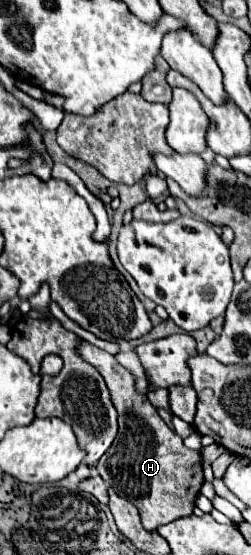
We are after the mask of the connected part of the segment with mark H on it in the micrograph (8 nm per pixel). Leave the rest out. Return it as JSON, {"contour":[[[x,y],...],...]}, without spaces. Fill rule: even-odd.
{"contour":[[[87,341],[81,343],[79,353],[85,361],[101,371],[119,415],[119,433],[115,443],[97,463],[97,471],[103,481],[139,509],[143,527],[147,531],[155,531],[159,525],[191,515],[203,485],[201,455],[183,445],[183,439],[171,427],[167,427],[157,409],[149,403],[147,395],[137,393],[133,373],[119,365],[113,355]]]}

